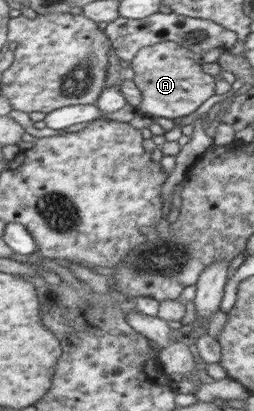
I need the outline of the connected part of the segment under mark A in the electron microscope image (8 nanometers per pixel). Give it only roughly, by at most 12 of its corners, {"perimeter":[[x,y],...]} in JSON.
{"perimeter":[[180,43],[130,61],[138,112],[176,119],[215,95],[214,76]]}

